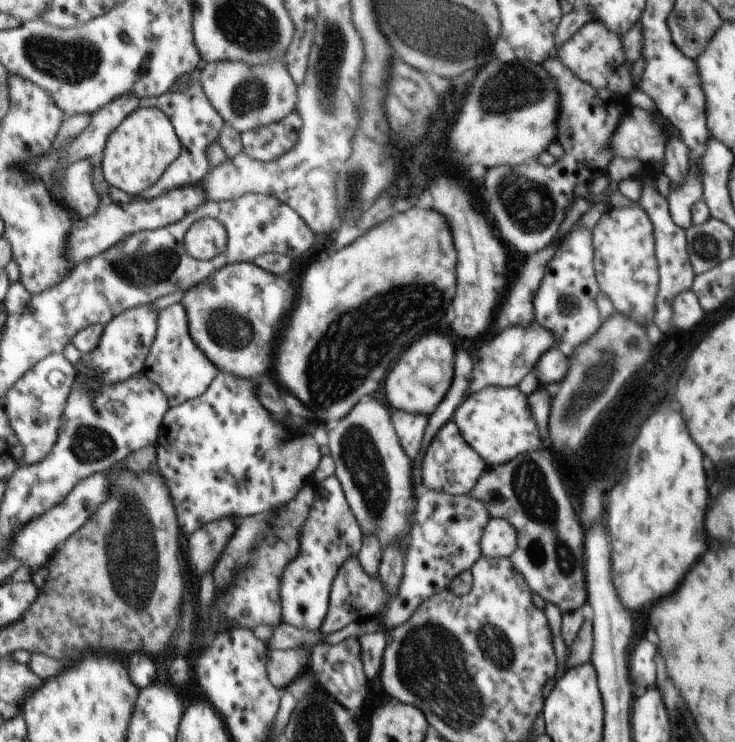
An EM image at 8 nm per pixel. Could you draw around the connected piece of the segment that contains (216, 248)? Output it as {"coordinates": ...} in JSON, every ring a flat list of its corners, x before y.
{"coordinates":[[213,218,194,222,184,237,186,250,195,259,213,260,222,256,230,245,224,224]]}

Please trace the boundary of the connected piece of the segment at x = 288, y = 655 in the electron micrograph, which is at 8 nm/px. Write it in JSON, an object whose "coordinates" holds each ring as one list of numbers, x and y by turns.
{"coordinates":[[296,648,296,650,272,650,268,649,266,658,266,670,270,682,278,689,284,690,290,686,294,679,308,669,308,648]]}

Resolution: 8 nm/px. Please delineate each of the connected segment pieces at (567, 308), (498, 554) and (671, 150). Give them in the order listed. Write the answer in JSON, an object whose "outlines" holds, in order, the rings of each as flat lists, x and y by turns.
{"outlines":[[[572,227,562,239,552,260,546,264,544,278,532,300,536,320,548,328,552,336,558,338,558,342,568,342,568,348,572,346,574,350,586,344,586,340,592,338,603,323,596,306,596,296,600,290,593,260,591,230]],[[492,518,484,527,480,548,486,558,509,558,518,546,516,530,508,520]],[[670,136,666,142,662,173,666,174,672,186,682,184,690,172,690,150,678,136]]]}

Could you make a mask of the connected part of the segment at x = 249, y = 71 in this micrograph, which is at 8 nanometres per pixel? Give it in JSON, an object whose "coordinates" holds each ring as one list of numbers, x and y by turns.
{"coordinates":[[284,61,250,66,245,62,213,62,198,73,204,94,226,125,241,133,276,124,296,110,298,90]]}

